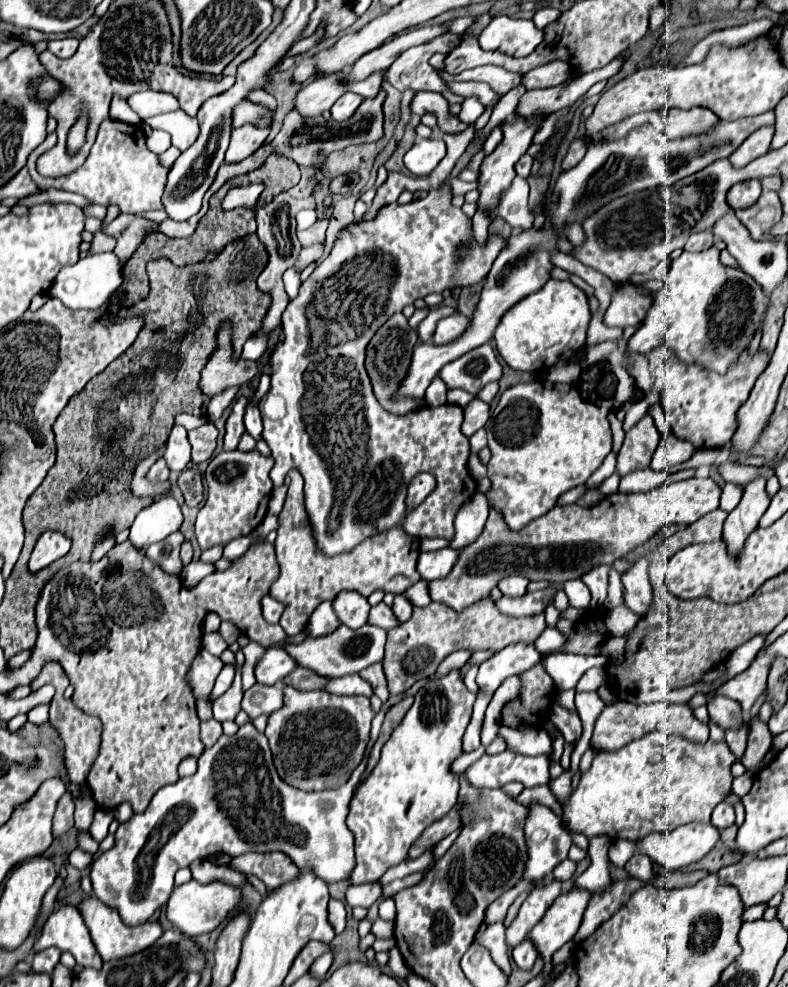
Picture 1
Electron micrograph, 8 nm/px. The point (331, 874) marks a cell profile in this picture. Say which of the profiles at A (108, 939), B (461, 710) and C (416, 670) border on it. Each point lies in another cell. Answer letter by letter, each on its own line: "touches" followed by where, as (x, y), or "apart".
A: touches (118, 912)
B: touches (352, 832)
C: touches (410, 687)

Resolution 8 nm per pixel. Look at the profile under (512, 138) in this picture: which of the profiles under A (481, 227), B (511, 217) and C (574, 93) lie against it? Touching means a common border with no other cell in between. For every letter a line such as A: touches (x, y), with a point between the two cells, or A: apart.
A: touches (486, 211)
B: touches (501, 193)
C: touches (532, 114)

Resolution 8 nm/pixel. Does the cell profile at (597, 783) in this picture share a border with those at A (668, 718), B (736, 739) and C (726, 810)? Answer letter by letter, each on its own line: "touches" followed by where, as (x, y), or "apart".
A: touches (633, 740)
B: touches (730, 749)
C: touches (714, 809)

